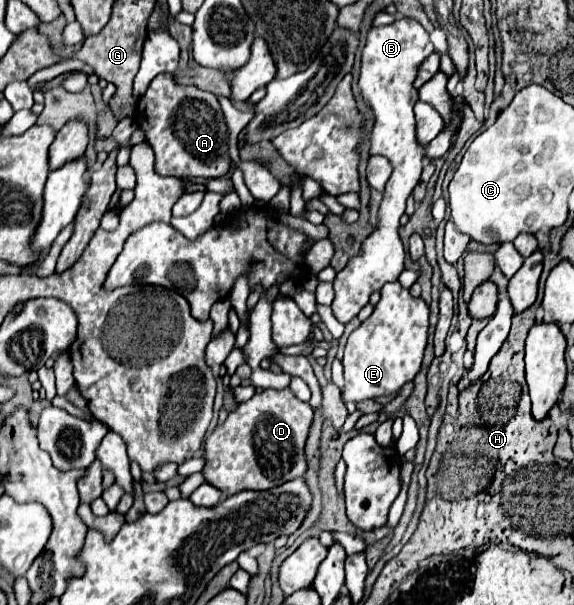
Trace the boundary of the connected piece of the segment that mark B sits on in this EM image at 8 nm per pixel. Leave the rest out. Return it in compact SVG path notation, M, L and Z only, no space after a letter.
M402 18L398 19L393 25L387 27L373 27L367 33L367 43L363 47L361 53L361 75L359 75L359 89L361 89L361 97L363 101L371 107L373 115L375 115L375 125L371 129L371 155L383 155L391 161L393 165L393 173L385 185L383 191L383 201L379 207L379 217L377 217L377 227L371 233L371 237L367 237L367 241L363 241L359 255L351 257L351 261L345 265L345 269L341 269L333 281L333 289L335 289L335 299L331 303L331 309L335 313L335 317L341 323L349 323L353 317L357 317L357 313L369 303L369 297L373 291L379 291L385 283L395 281L401 271L405 269L405 247L401 243L399 237L399 219L405 213L405 201L411 195L413 187L419 183L421 177L421 169L423 169L423 159L425 159L425 149L417 143L415 137L415 117L413 117L413 105L417 103L417 89L413 87L415 75L417 75L417 67L433 53L433 43L429 41L429 33L421 27L419 21L415 19Z

